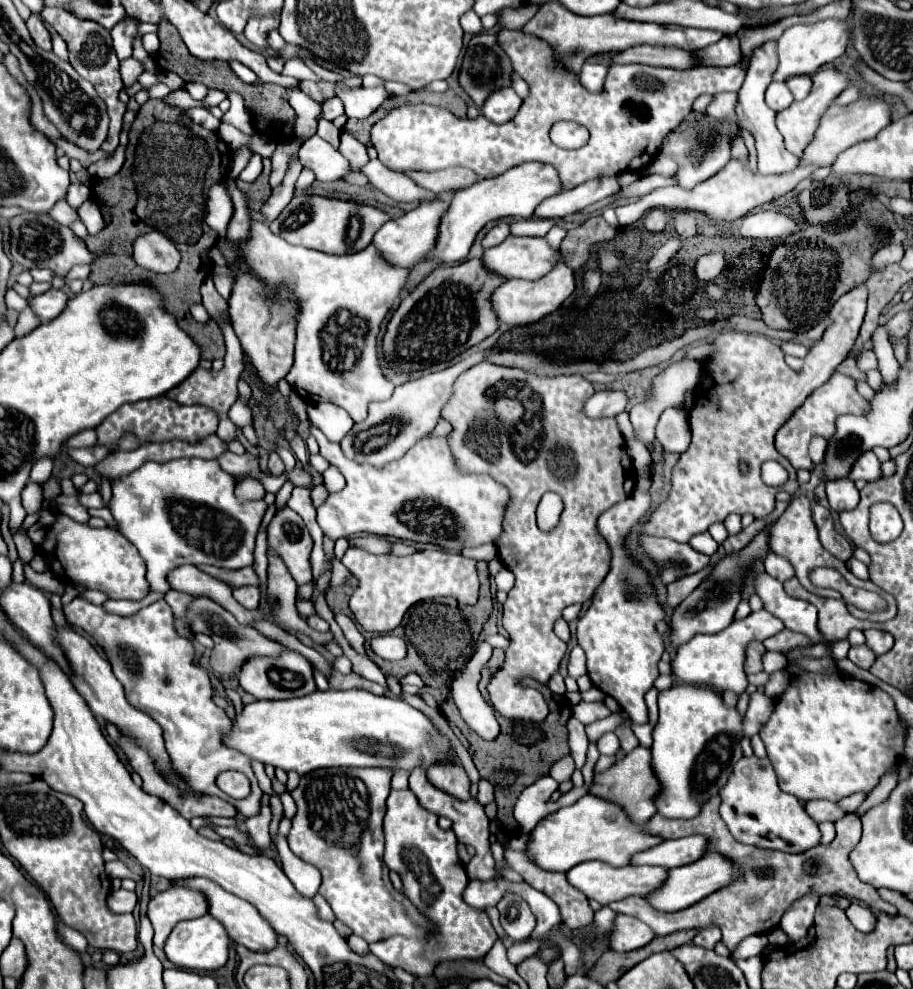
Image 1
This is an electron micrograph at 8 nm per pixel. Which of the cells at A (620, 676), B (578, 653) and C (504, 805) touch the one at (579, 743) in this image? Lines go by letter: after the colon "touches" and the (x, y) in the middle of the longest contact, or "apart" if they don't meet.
A: apart
B: apart
C: touches (568, 735)

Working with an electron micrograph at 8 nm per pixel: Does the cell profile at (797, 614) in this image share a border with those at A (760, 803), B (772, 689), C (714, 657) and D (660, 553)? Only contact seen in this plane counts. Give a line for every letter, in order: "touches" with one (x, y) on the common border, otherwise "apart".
A: apart
B: apart
C: touches (775, 616)
D: apart

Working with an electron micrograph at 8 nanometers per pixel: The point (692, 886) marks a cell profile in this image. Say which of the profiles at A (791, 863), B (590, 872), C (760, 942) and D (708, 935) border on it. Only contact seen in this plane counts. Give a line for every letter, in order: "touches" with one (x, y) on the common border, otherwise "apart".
A: touches (704, 896)
B: touches (659, 885)
C: apart
D: apart

